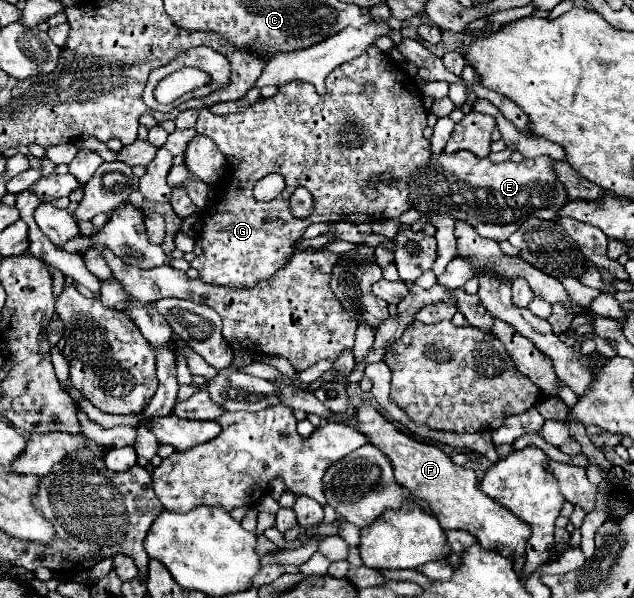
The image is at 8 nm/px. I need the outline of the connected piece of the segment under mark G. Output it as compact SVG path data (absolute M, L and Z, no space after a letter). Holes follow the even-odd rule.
M376 46L368 48L368 52L362 52L358 58L354 58L354 60L350 60L350 62L344 62L344 64L340 64L338 68L334 68L334 70L328 74L328 78L326 78L326 94L318 94L316 88L314 88L314 84L292 82L292 84L286 84L286 86L278 88L278 94L276 94L276 96L272 96L272 98L260 98L260 100L256 100L254 104L250 104L246 110L240 110L240 112L232 112L232 114L218 116L218 114L212 114L208 106L202 108L200 114L198 114L196 132L198 132L198 134L204 134L204 136L208 136L208 138L212 138L214 144L220 148L220 152L224 152L228 172L230 172L230 180L226 180L226 186L218 186L218 190L212 194L212 204L208 204L210 208L208 208L208 212L204 212L204 216L202 216L202 226L200 226L198 234L194 236L194 240L202 244L204 254L202 254L200 258L194 258L194 260L190 262L190 266L196 268L196 270L198 270L198 278L204 280L204 282L208 282L208 284L230 286L230 288L248 288L248 286L256 286L260 280L268 280L274 272L278 272L280 268L284 268L284 264L288 264L290 258L294 256L294 250L296 250L298 242L302 240L304 230L306 230L310 224L314 224L314 222L340 222L340 220L344 220L344 222L360 224L360 222L370 222L370 220L378 220L378 218L382 218L382 220L384 220L384 218L398 218L402 212L406 212L406 210L410 208L410 202L408 202L408 194L410 194L410 190L408 190L408 188L410 188L410 186L408 186L408 182L410 182L410 172L414 172L420 164L426 164L426 162L430 160L430 156L432 156L432 152L430 152L430 140L426 140L424 134L422 134L424 128L426 128L426 108L422 106L422 92L420 92L420 88L418 88L418 92L416 92L414 80L408 76L408 82L406 82L406 72L404 72L402 68L398 70L396 64L388 58L388 54L380 52ZM386 170L392 172L394 180L392 180L392 182L382 182L382 184L376 182L374 188L376 188L378 198L374 198L374 200L366 198L366 194L362 192L362 188L368 184L368 180L370 180L372 176L378 176L378 174L382 174L382 172L386 172ZM272 172L278 172L278 174L284 176L286 188L284 188L282 194L280 194L278 198L274 198L272 202L256 202L254 196L250 194L252 188L256 186L256 182L258 182L260 178L264 178L264 176L268 176L268 174L272 174ZM300 186L306 188L306 190L312 194L312 202L314 202L312 214L310 214L308 218L302 218L302 220L294 218L292 212L282 210L282 208L288 208L290 196L292 196L294 190L300 188Z

